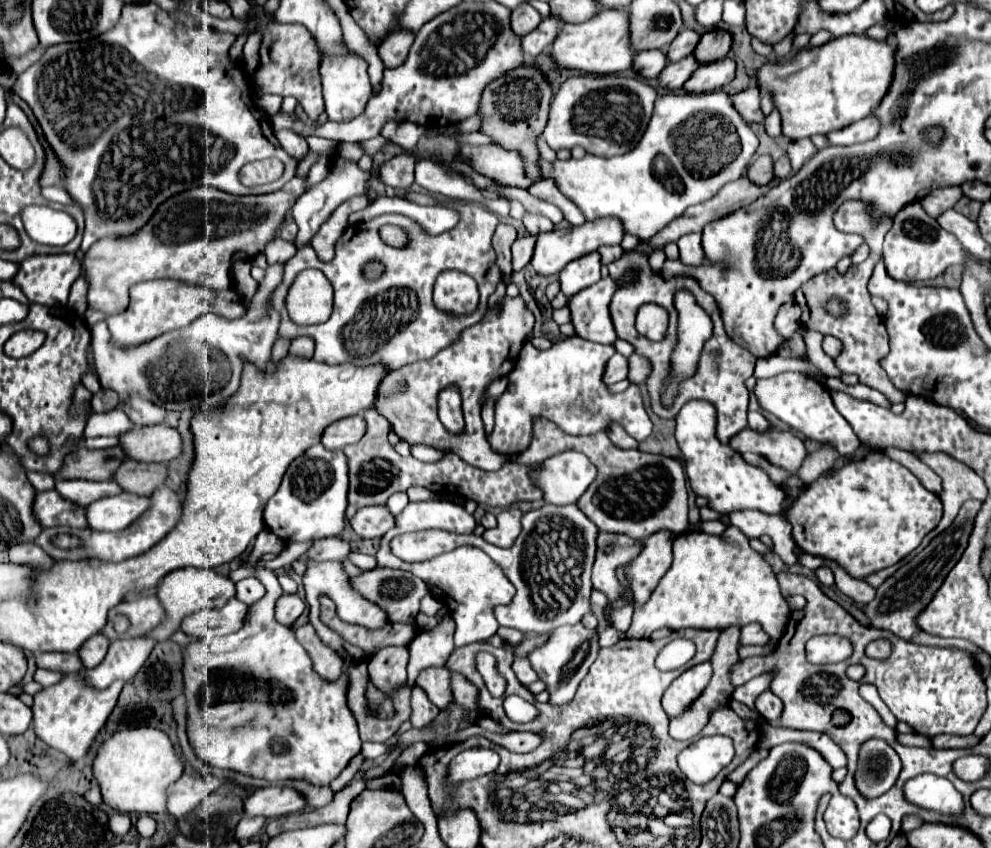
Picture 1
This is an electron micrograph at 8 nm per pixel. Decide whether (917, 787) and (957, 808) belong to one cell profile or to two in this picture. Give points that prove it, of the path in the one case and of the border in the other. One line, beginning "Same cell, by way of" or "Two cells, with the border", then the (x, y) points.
Same cell, by way of (927, 781)

